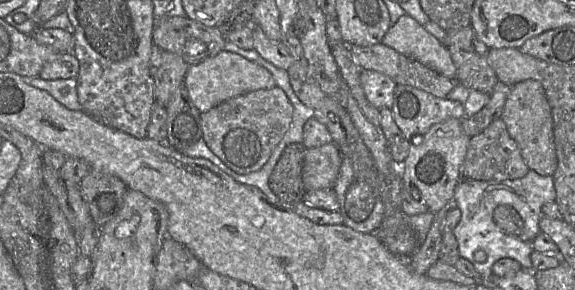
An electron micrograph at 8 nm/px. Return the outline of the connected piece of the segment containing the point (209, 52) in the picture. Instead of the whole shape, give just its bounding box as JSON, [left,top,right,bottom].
[153,16,226,66]

